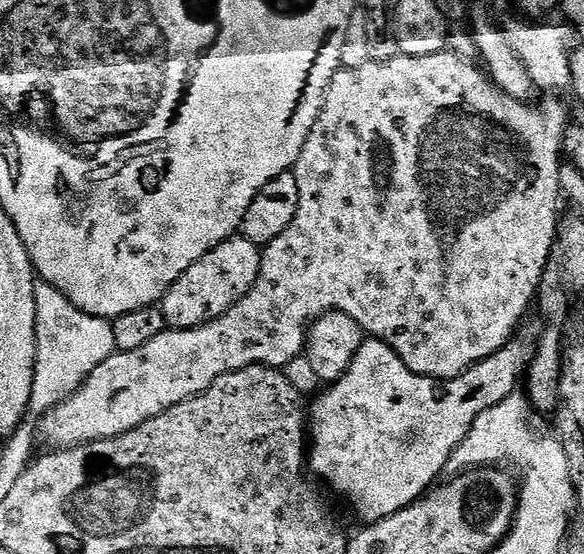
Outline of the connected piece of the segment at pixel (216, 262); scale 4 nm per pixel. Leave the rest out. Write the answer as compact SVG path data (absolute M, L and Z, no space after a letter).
M234 236L211 248L203 260L191 264L191 268L187 268L187 272L171 284L159 303L166 327L170 330L190 330L226 314L256 284L261 271L261 251L262 247L251 240Z

